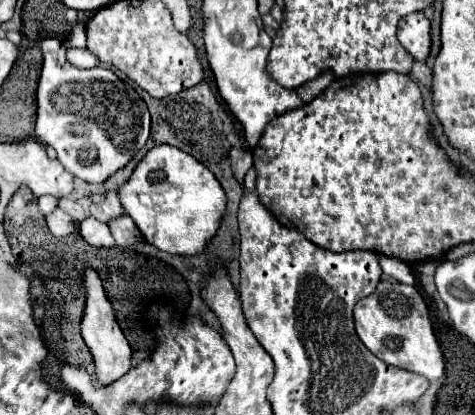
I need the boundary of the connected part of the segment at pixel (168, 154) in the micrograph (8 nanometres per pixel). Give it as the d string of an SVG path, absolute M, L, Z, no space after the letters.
M172 145L150 149L118 197L146 241L172 255L204 253L226 213L226 195L214 173Z

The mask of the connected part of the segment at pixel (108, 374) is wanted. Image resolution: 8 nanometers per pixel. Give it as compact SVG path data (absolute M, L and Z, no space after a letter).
M86 269L86 289L88 289L88 299L86 299L86 309L84 309L84 319L82 319L82 337L92 353L94 359L94 367L96 367L96 379L100 385L108 387L114 381L118 381L120 377L124 377L130 367L132 367L132 349L124 337L124 333L120 331L116 319L114 319L114 311L110 301L104 295L102 289L102 281L98 277L96 271Z

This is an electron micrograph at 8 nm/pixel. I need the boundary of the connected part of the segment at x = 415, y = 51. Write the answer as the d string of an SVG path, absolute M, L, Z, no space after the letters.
M412 13L400 19L398 39L404 45L404 49L414 55L414 59L426 61L430 55L432 39L430 39L430 21L424 17L424 13Z

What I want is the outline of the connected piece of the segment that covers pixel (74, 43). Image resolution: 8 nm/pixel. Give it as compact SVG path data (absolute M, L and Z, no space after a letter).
M76 25L68 37L68 47L80 47L84 49L86 47L86 29L84 25Z

